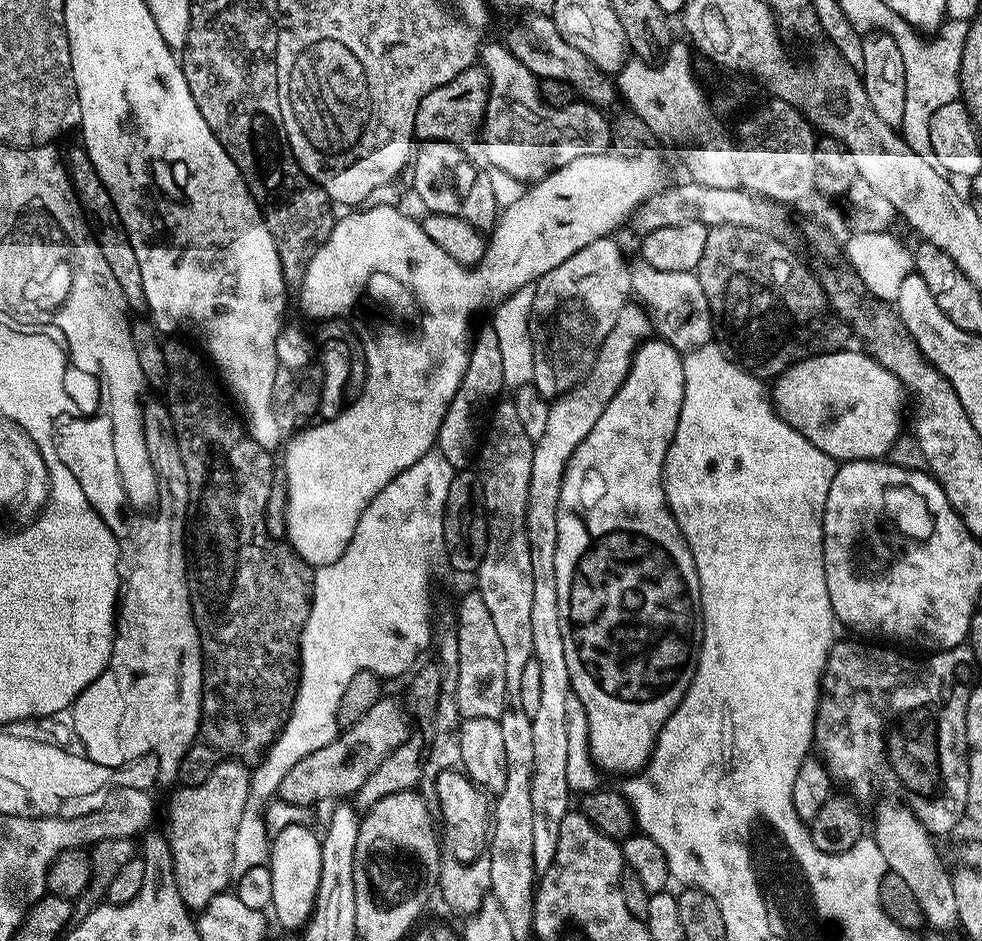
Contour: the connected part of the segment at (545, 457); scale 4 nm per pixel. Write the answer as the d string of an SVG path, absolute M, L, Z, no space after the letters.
M635 302L625 303L624 309L618 314L618 322L614 322L614 330L606 334L606 342L600 347L594 366L589 370L588 377L577 388L571 388L565 396L554 400L550 406L550 418L546 421L546 431L542 438L534 442L532 449L532 465L530 466L530 493L527 499L527 541L530 544L530 564L533 571L532 589L532 629L534 629L534 659L542 666L542 699L538 701L538 710L532 718L534 726L534 768L530 782L530 802L534 818L534 869L543 872L554 862L554 850L558 850L558 830L562 830L562 818L570 810L568 796L570 789L567 782L567 734L566 734L566 698L573 695L570 682L570 670L566 666L566 649L562 647L562 626L558 626L558 578L555 577L555 559L557 558L558 502L561 500L562 478L566 474L566 466L570 458L576 454L578 446L582 446L582 438L594 430L594 422L602 416L610 398L620 388L626 378L628 367L632 365L632 355L641 343L649 339L653 331L652 321L647 312Z

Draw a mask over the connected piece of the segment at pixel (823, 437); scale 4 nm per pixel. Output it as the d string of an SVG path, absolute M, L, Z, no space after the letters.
M867 351L824 352L808 360L792 364L781 376L775 377L774 403L776 411L794 430L805 436L822 454L837 462L878 460L887 457L896 441L901 439L900 411L904 408L905 385L886 366L878 363Z

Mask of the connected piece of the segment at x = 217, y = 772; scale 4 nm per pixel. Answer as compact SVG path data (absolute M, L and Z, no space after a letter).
M236 758L219 761L216 768L205 775L204 780L193 788L181 787L180 792L172 796L168 804L168 830L166 837L172 860L172 872L180 876L175 887L180 892L186 908L199 910L211 902L218 893L225 891L233 883L232 863L234 862L234 833L238 831L238 822L242 818L242 810L246 810L246 798L250 790L249 765L239 764Z

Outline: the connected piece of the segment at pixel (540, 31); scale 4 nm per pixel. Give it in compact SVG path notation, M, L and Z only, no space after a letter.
M532 14L527 17L525 24L520 24L517 28L512 28L508 32L506 47L526 70L530 70L541 81L557 80L560 84L569 84L577 92L581 101L593 104L595 106L605 106L612 99L617 99L618 88L615 83L612 84L609 77L601 68L596 68L582 50L574 50L570 42L558 34L558 26L553 22L551 15Z

